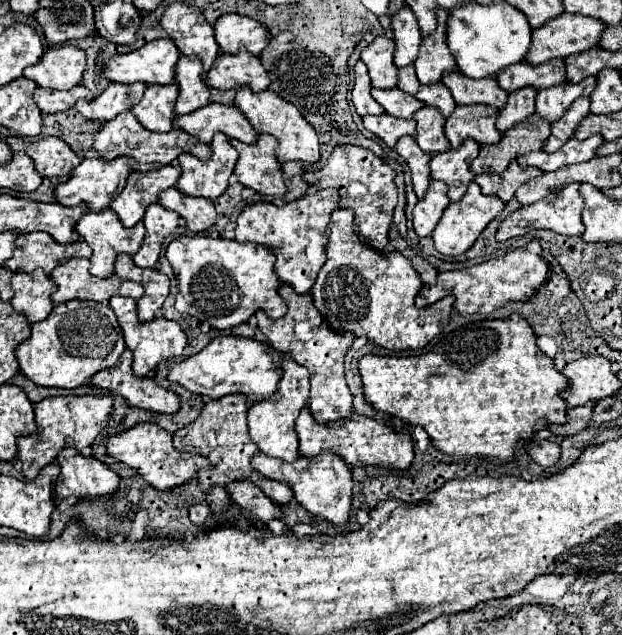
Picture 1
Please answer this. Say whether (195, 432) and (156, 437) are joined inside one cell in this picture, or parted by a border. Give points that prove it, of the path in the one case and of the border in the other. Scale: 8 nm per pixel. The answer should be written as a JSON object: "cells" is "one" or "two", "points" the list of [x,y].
{"cells":"two","points":[[172,435],[173,444],[177,450],[184,453],[202,454],[205,458],[209,459],[211,467],[200,471],[197,477]]}

